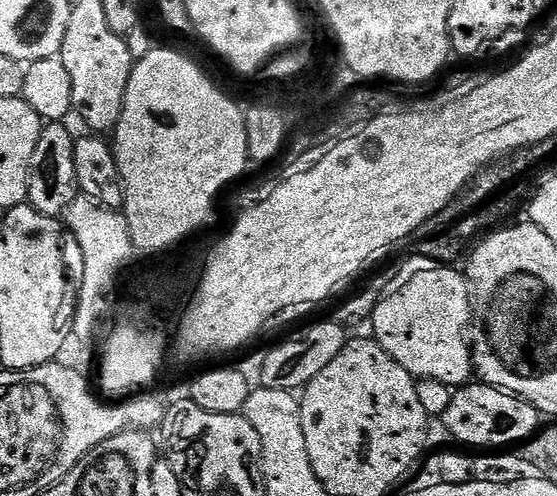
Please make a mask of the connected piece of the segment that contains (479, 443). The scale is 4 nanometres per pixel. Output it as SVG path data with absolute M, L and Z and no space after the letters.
M468 383L451 394L449 407L441 416L441 422L451 437L456 437L463 447L515 447L526 443L539 432L541 414L522 397L507 393L492 385Z

